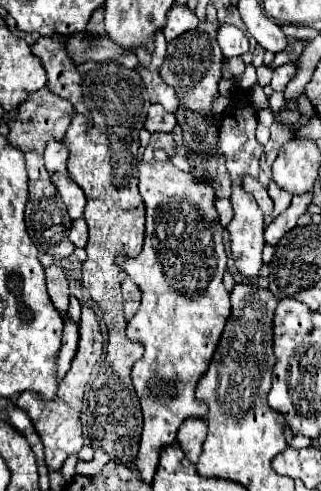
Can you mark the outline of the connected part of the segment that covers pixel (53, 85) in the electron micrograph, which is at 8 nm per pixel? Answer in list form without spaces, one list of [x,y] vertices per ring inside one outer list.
[[[42,36],[32,46],[34,56],[40,58],[46,74],[48,88],[60,98],[70,100],[72,104],[82,100],[82,76],[76,72],[74,62],[64,50],[62,36]]]

